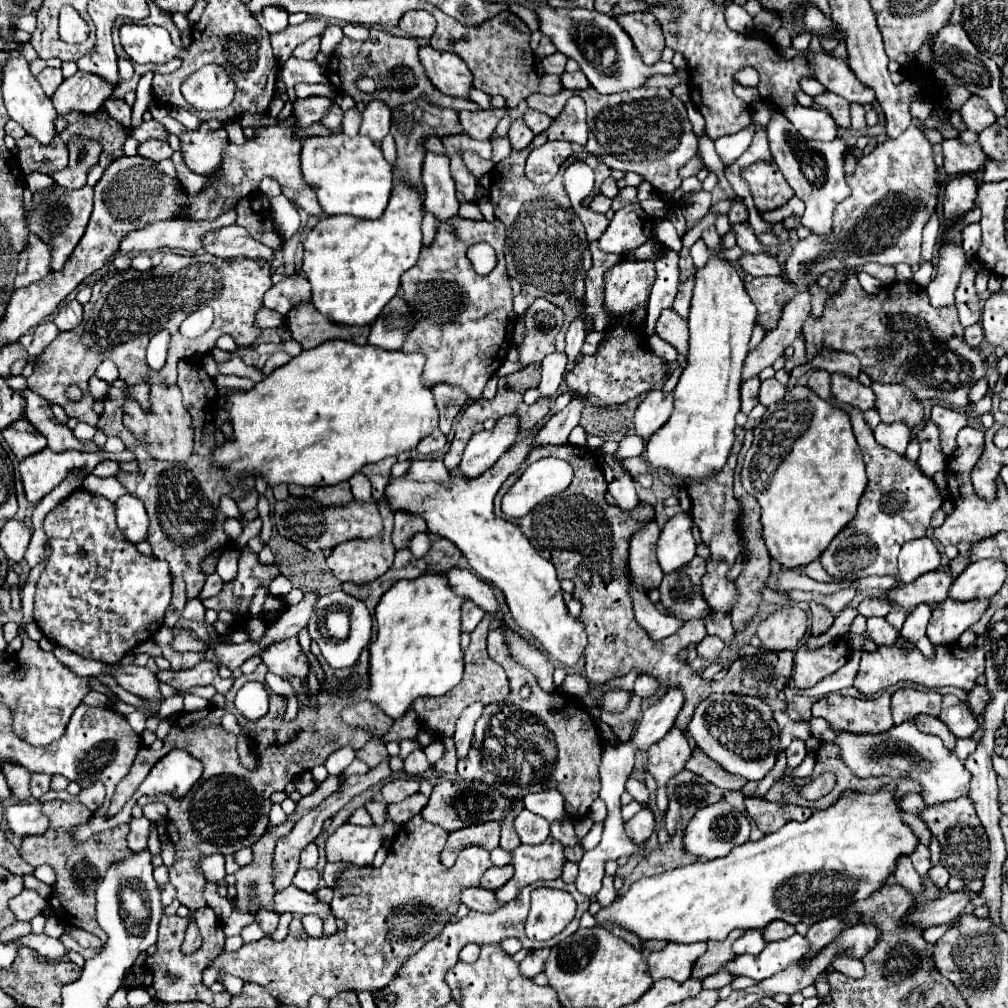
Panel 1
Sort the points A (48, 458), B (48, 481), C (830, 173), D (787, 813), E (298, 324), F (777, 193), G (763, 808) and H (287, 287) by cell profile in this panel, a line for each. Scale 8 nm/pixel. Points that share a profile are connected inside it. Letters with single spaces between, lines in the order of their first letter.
A B
C
D G
E
F
H

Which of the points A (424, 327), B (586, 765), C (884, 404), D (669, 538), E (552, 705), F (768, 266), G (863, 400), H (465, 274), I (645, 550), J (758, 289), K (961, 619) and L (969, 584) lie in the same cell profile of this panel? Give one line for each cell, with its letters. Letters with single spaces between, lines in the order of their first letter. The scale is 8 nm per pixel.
A H
B E
C
D
F
G
I
J
K
L

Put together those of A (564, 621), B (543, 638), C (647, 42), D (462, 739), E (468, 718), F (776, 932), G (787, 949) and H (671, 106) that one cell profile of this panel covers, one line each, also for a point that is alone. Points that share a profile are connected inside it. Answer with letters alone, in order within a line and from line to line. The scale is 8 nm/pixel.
A B
C
D E
F
G
H

